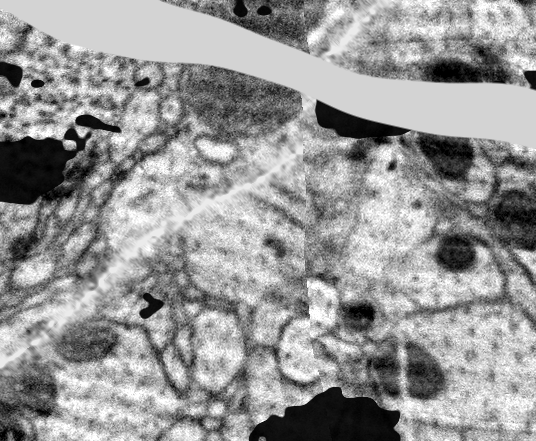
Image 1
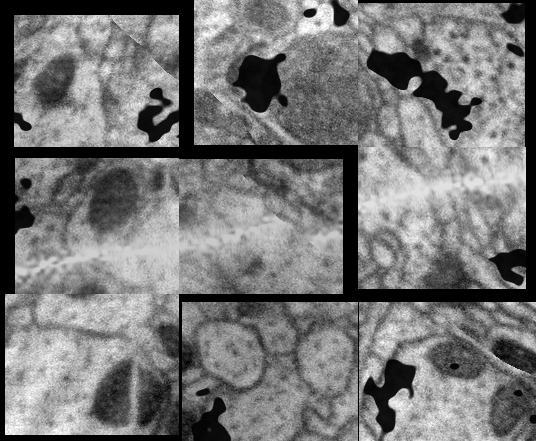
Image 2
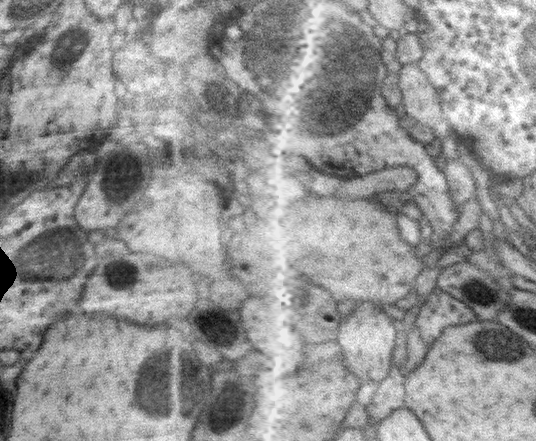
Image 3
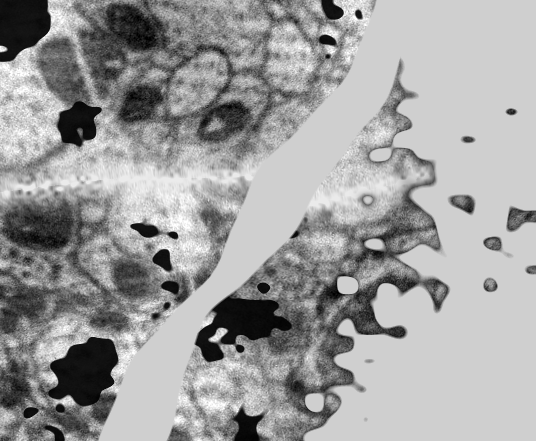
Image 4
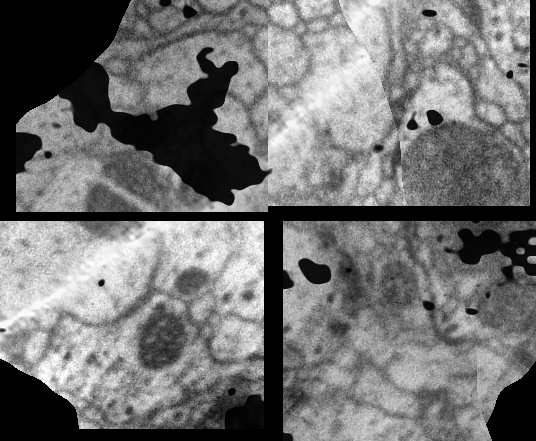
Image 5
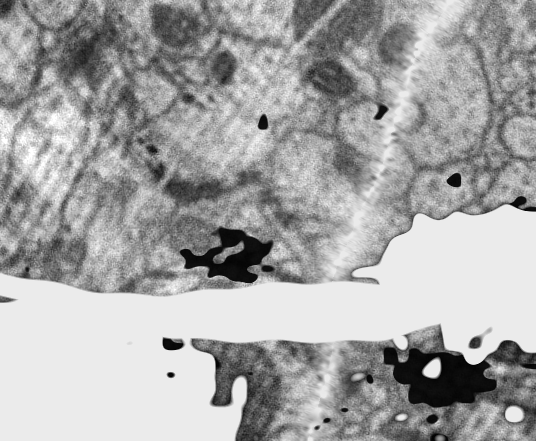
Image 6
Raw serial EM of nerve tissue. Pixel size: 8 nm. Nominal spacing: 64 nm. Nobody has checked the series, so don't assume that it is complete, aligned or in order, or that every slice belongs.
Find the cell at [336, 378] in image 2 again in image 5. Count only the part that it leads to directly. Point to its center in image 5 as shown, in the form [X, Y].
[274, 56]

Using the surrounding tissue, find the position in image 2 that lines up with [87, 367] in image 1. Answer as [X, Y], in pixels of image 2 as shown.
[456, 383]

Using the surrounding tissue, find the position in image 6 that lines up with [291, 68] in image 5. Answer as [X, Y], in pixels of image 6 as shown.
[423, 205]

